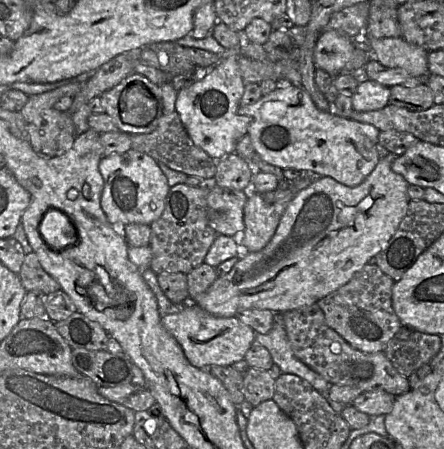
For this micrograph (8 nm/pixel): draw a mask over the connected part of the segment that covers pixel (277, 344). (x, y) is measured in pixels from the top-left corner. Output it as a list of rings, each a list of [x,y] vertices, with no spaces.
[[[282,313],[274,314],[273,327],[269,333],[255,332],[254,337],[255,342],[269,351],[274,364],[280,368],[282,373],[294,374],[302,378],[318,392],[329,392],[331,384],[294,355],[287,337]]]

